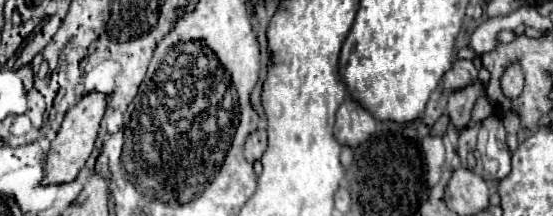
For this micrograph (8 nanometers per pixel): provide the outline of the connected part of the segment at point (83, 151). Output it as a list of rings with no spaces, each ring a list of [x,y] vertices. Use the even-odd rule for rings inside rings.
[[[91,93],[85,95],[75,107],[71,107],[63,119],[63,125],[57,133],[57,137],[51,141],[51,147],[47,151],[47,161],[45,161],[45,177],[41,181],[41,185],[59,185],[59,183],[69,183],[77,177],[77,173],[81,171],[81,167],[85,165],[87,157],[93,151],[93,143],[99,131],[99,123],[101,117],[105,113],[105,105],[107,105],[107,97],[99,95],[99,93]]]

